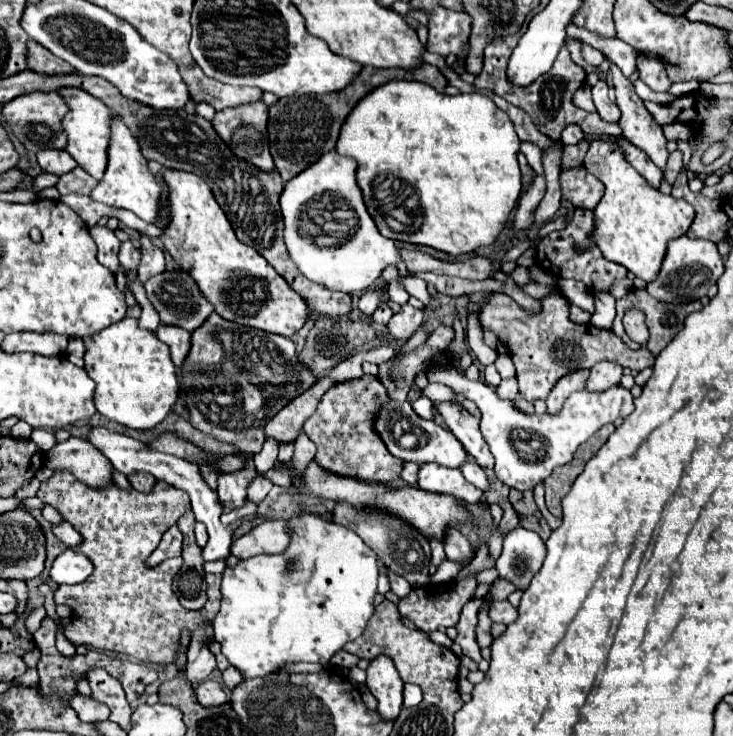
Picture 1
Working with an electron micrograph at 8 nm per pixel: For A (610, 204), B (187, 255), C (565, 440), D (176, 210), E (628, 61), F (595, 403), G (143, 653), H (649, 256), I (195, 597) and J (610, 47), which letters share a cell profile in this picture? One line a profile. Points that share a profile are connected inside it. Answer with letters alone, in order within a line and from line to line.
A H
B D
C F
E J
G
I

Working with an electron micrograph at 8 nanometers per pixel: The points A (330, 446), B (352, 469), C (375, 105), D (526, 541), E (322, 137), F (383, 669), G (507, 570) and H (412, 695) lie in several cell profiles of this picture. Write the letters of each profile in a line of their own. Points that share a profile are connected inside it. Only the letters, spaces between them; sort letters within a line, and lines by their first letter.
A B
C
D G
E
F
H

